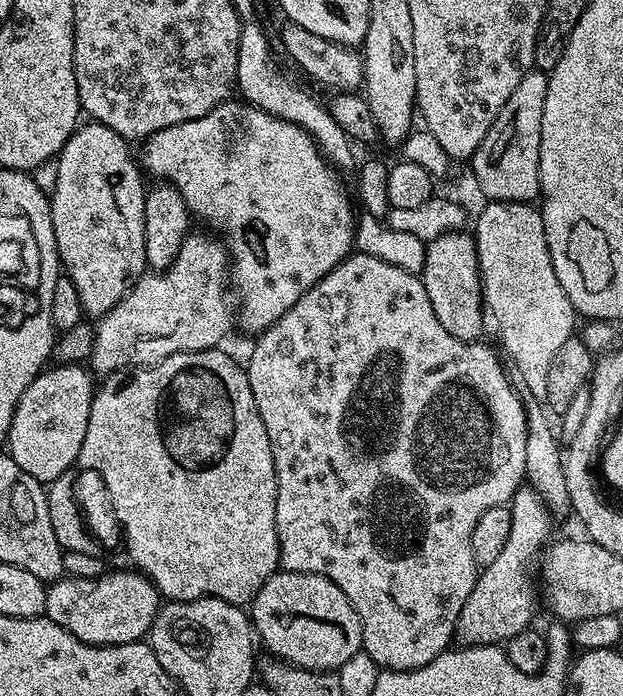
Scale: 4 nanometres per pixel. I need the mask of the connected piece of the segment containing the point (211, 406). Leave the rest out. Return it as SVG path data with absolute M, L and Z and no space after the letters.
M219 347L201 352L176 352L151 366L141 366L132 371L113 372L103 377L95 389L90 406L86 436L78 459L81 469L93 468L102 476L110 490L110 499L122 529L122 544L128 547L128 556L135 567L151 580L165 601L197 600L203 596L217 596L231 604L251 605L262 586L280 568L278 530L274 522L276 509L276 471L274 454L270 454L270 438L266 438L266 426L262 426L262 414L254 406L254 394L250 394L248 373L227 356Z

